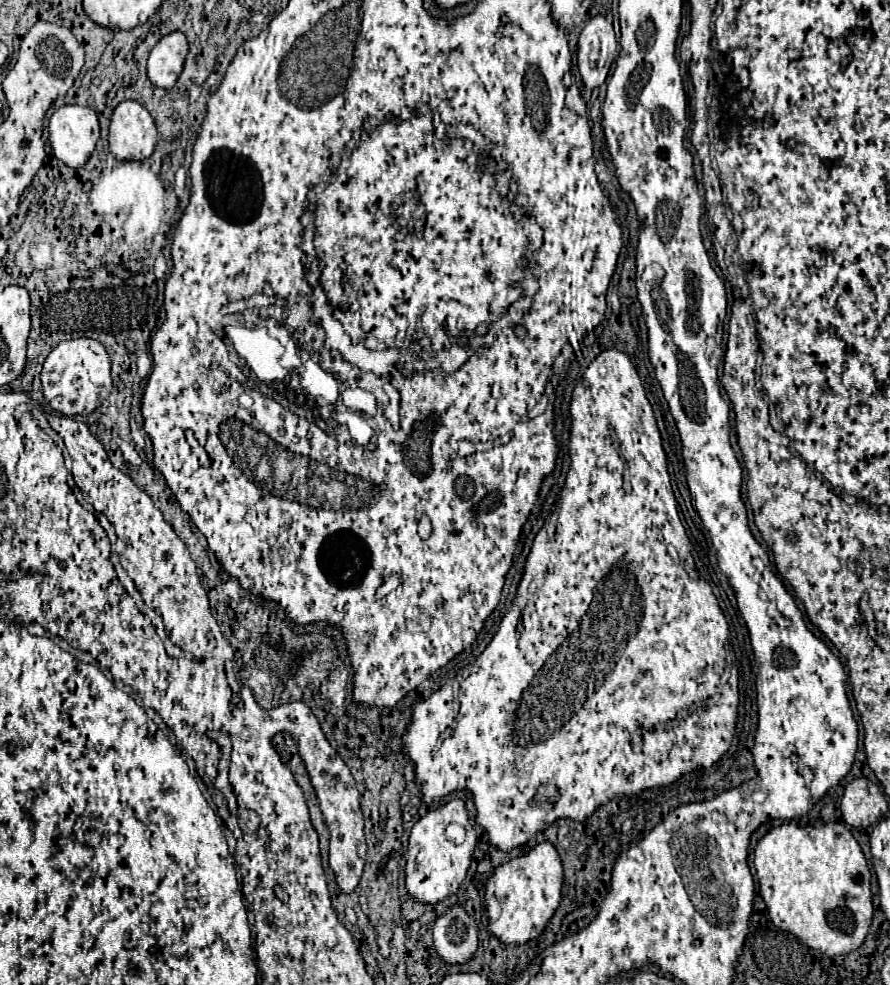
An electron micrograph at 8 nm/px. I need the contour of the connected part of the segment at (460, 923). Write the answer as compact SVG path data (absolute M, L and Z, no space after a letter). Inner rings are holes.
M453 904L435 920L433 942L437 954L449 964L467 962L477 950L477 924L461 904Z

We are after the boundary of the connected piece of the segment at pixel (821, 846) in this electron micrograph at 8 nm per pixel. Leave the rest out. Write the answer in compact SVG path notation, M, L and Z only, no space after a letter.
M783 822L779 826L773 826L757 842L753 854L759 890L775 926L779 926L789 934L795 934L809 948L821 952L823 956L845 954L857 950L863 944L873 916L871 890L869 890L871 872L867 868L867 860L857 840L853 838L853 834L845 824L827 822L827 824L799 826L797 822Z

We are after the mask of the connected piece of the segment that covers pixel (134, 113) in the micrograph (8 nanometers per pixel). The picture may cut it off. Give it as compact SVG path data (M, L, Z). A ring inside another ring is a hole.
M135 100L121 102L109 126L109 150L119 160L145 160L153 154L157 128L151 114Z

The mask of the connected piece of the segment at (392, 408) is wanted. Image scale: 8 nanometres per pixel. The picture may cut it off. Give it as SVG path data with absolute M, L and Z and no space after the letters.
M397 393L397 403L390 404L384 412L386 418L391 422L392 427L395 431L398 431L400 429L399 401L399 394Z

